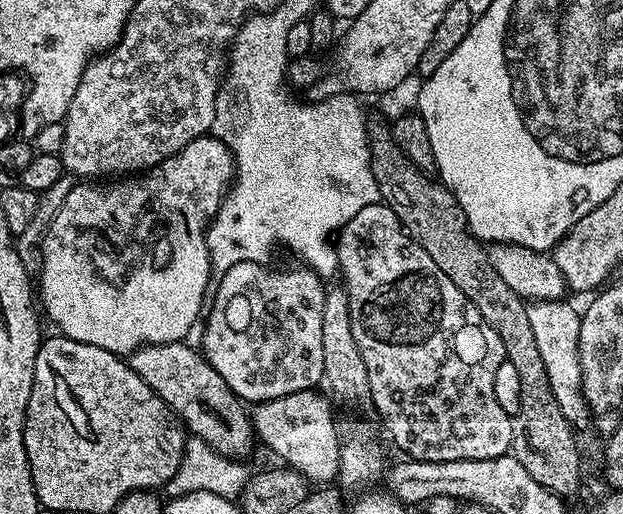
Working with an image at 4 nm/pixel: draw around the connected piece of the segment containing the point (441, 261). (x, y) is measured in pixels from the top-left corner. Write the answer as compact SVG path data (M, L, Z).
M368 123L367 141L371 144L371 169L373 178L377 178L380 201L391 208L393 214L397 214L397 218L411 238L422 246L425 254L433 258L433 262L437 262L437 266L441 266L441 270L445 270L445 274L449 274L453 286L457 286L457 290L461 290L461 294L465 294L465 298L469 298L469 302L473 302L473 306L481 310L481 318L485 318L485 322L489 322L489 326L497 330L497 338L501 338L506 363L509 368L511 364L516 378L519 379L519 409L514 409L511 417L510 455L515 456L517 462L525 466L525 470L529 470L533 482L541 482L541 486L564 498L577 495L579 492L579 448L575 445L577 432L567 421L565 414L561 414L561 406L557 406L557 398L553 398L553 386L549 386L549 374L545 371L545 361L537 351L537 341L533 335L527 304L523 297L509 290L509 282L505 282L505 278L501 278L501 274L493 270L493 262L489 262L487 257L487 248L467 227L467 219L454 194L443 183L436 182L428 173L413 166L409 158L405 158L401 146L393 142L390 127L386 123Z

